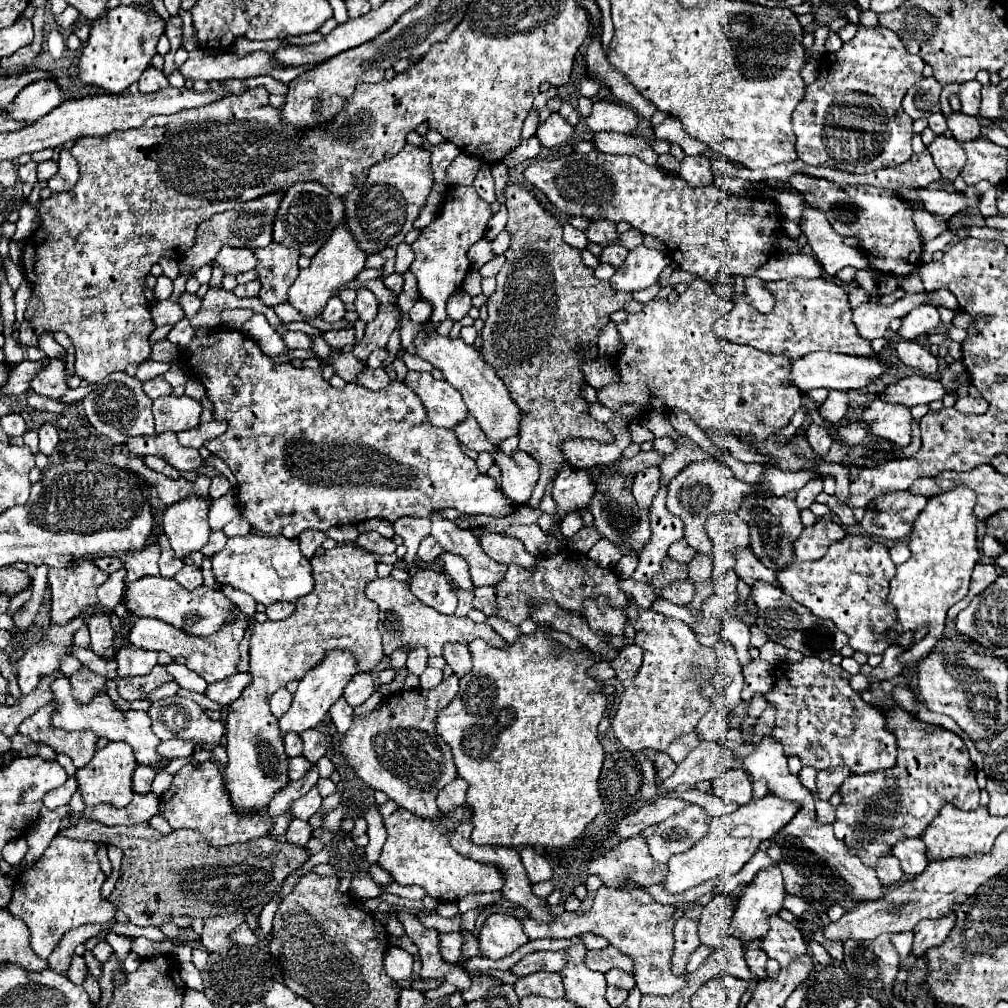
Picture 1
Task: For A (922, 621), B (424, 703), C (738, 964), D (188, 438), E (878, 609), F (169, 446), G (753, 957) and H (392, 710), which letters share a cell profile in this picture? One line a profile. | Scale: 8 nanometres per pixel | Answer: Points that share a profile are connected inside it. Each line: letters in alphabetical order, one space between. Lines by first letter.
A
B H
C
D
E
F
G

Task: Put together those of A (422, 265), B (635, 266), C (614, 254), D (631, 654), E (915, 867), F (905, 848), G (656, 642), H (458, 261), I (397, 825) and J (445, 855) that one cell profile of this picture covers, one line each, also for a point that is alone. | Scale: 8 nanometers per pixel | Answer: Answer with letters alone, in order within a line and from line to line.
A H
B
C
D
E F
G
I J

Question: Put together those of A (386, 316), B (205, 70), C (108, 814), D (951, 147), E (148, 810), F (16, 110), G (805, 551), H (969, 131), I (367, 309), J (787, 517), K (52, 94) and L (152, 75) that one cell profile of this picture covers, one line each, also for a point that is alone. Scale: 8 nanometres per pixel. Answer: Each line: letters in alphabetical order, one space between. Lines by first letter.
A
B
C E
D
F K
G
H
I
J
L

